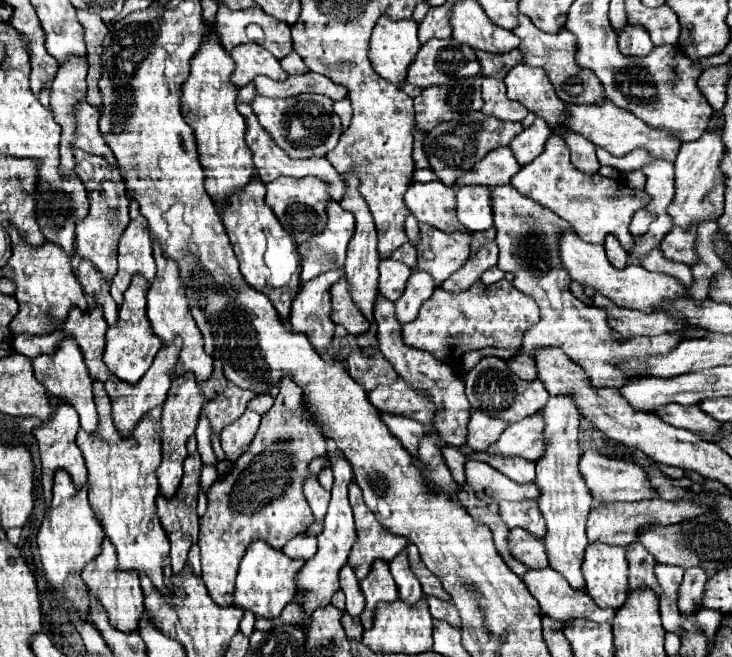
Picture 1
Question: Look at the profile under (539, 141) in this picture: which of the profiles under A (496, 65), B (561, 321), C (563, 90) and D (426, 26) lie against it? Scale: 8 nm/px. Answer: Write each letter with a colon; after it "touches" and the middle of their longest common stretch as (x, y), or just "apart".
A: apart
B: apart
C: apart
D: apart

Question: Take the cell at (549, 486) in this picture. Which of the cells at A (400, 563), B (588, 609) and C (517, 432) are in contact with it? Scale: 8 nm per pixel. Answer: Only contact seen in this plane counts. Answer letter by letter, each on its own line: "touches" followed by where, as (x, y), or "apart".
A: apart
B: touches (565, 579)
C: touches (542, 435)

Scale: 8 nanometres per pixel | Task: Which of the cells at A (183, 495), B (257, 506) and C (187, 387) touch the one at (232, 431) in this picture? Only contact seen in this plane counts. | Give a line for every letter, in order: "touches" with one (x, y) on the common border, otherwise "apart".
A: apart
B: touches (250, 442)
C: apart

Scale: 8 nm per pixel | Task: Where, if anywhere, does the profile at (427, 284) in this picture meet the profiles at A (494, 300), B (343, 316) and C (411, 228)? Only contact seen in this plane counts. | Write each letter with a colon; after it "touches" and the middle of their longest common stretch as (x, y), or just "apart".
A: touches (421, 307)
B: apart
C: apart

